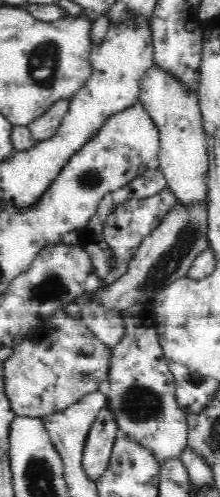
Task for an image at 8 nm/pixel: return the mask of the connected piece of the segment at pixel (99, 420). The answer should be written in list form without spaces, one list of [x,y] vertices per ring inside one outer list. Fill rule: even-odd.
[[[105,406],[92,423],[84,447],[83,469],[92,480],[100,479],[108,469],[118,433],[116,418],[114,418],[111,408]]]

